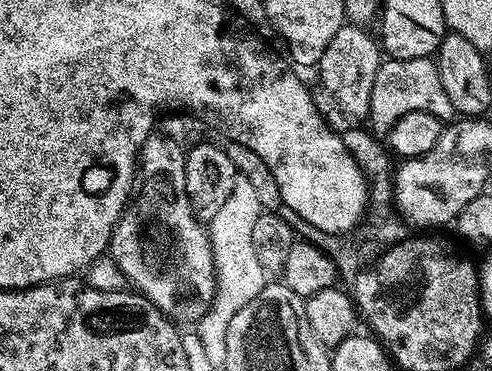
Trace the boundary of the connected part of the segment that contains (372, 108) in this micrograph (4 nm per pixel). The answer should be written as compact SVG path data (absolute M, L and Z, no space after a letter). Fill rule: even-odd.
M384 59L377 70L377 78L373 78L373 94L369 94L370 131L376 137L386 137L397 118L413 114L413 110L433 114L433 118L444 122L454 121L457 116L453 102L449 102L449 94L445 94L445 86L441 86L441 74L437 74L434 59Z

